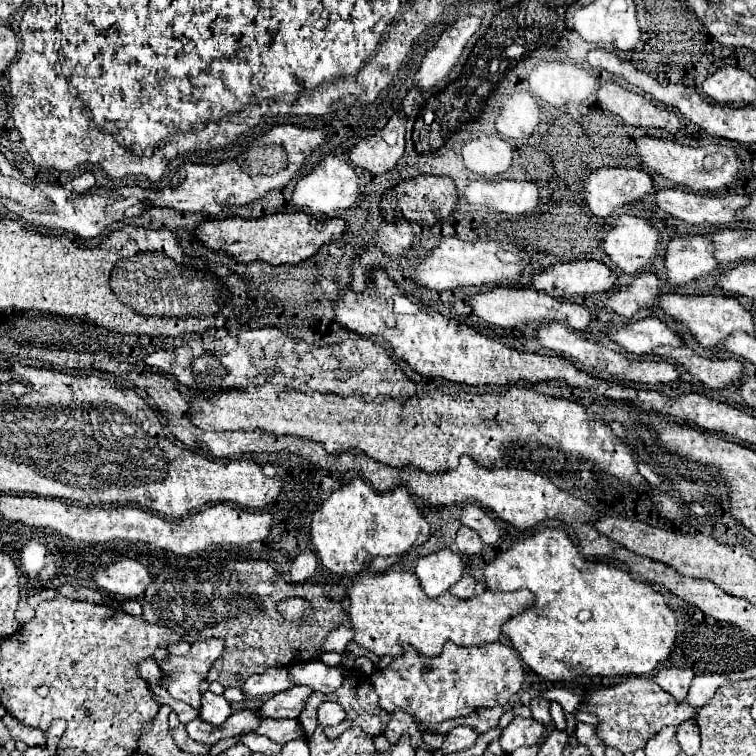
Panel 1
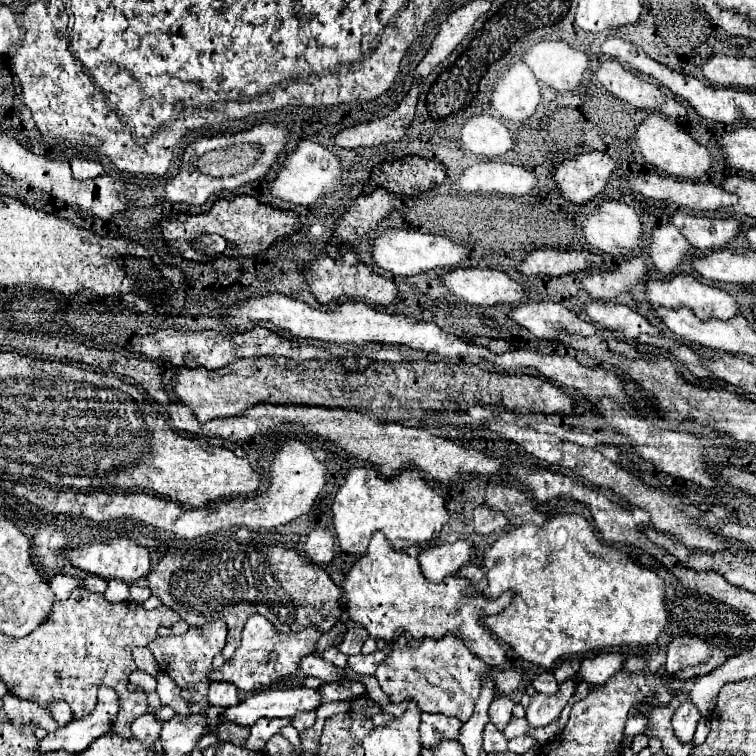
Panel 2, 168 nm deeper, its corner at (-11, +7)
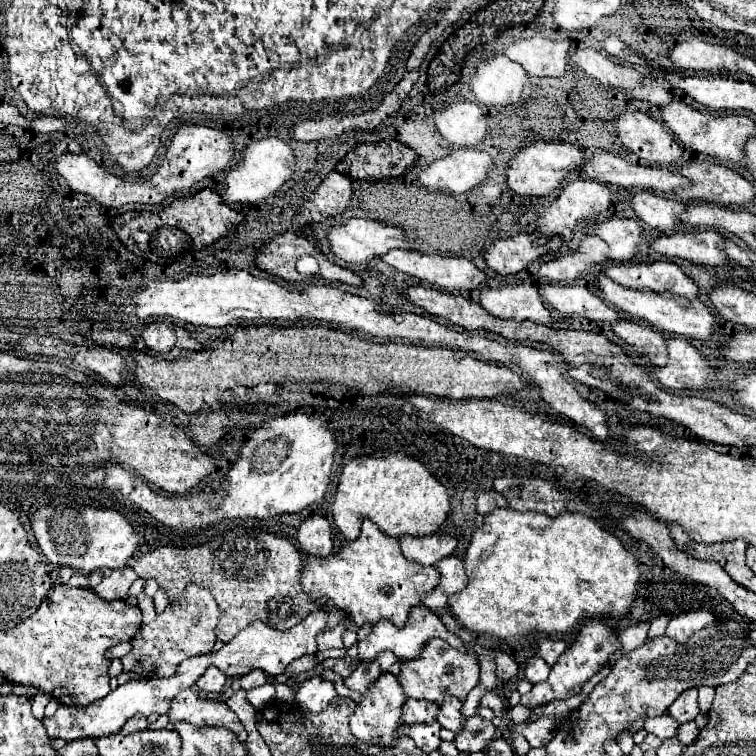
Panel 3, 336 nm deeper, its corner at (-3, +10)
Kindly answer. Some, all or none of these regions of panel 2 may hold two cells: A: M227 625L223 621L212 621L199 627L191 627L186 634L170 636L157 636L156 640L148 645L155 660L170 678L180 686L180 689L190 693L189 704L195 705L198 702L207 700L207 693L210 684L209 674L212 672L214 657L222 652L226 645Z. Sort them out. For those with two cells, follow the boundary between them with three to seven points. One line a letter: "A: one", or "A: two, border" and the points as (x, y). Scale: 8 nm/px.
A: one

